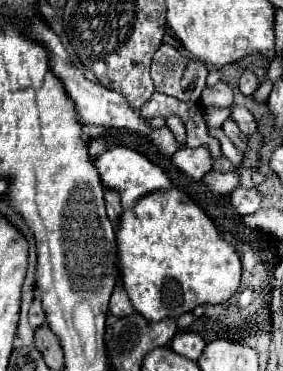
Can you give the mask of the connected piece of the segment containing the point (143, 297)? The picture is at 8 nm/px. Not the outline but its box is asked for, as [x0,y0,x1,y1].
[117,190,241,320]

